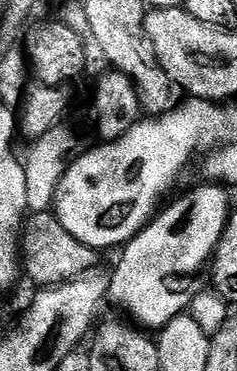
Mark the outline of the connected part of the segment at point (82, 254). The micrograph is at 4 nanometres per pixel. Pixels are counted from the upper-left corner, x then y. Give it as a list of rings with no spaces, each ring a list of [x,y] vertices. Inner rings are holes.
[[[52,210],[35,211],[26,218],[25,226],[21,228],[21,257],[24,274],[30,275],[37,282],[38,288],[58,287],[60,283],[70,283],[72,279],[78,279],[98,266],[98,252],[71,237],[71,233],[63,229]]]

